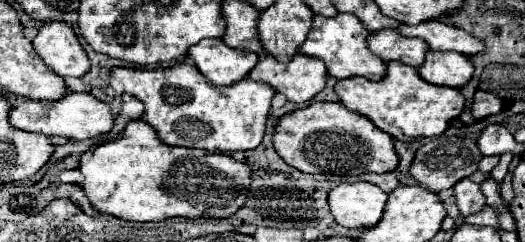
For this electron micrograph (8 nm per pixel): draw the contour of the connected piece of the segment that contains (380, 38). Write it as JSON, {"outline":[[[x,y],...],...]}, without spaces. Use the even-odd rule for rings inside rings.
{"outline":[[[392,29],[370,33],[366,39],[366,45],[382,61],[400,61],[416,69],[424,63],[424,55],[428,51],[428,45],[422,39],[402,37]]]}

